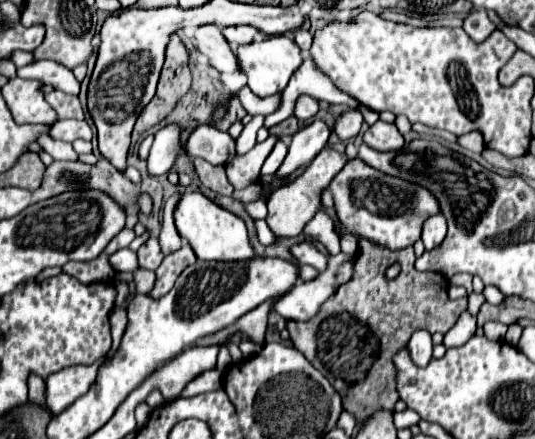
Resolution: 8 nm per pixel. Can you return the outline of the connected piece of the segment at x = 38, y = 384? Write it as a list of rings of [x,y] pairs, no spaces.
[[[32,373],[28,377],[28,389],[30,389],[30,399],[34,403],[38,403],[38,405],[44,405],[44,391],[46,391],[46,387],[44,387],[44,379],[40,375]]]

